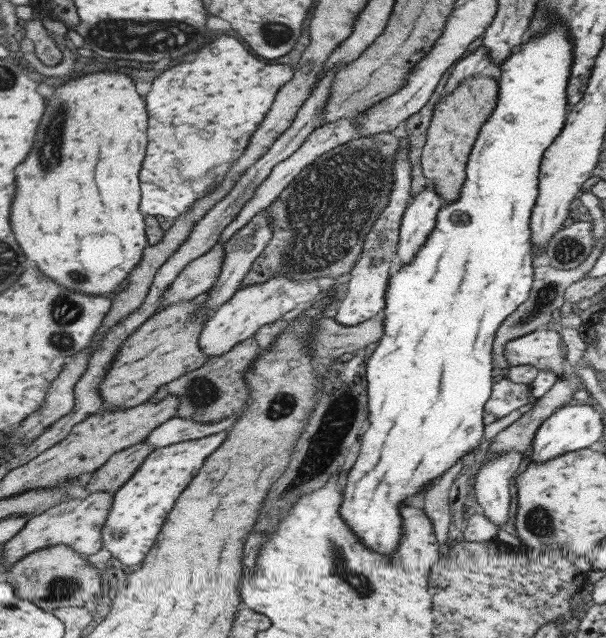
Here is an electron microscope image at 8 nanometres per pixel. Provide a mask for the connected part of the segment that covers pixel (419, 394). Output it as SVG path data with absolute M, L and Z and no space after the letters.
M551 21L539 35L533 35L527 41L519 43L519 46L511 51L511 55L507 59L503 59L503 63L499 65L497 101L495 101L495 107L493 107L491 115L481 125L481 129L479 129L467 157L466 177L460 189L459 198L453 204L445 205L437 213L435 228L432 233L429 233L427 241L425 241L421 251L417 253L415 261L411 261L411 263L397 261L391 275L389 289L387 289L386 309L382 314L385 319L385 335L378 342L377 349L375 349L368 361L369 428L362 436L358 458L348 471L349 477L345 479L345 500L343 500L343 507L341 508L343 519L347 521L351 531L359 537L359 541L365 543L369 549L385 555L385 557L391 557L401 545L401 539L403 539L403 514L399 513L399 509L403 509L407 499L421 493L423 487L429 481L434 481L437 477L440 478L449 467L455 465L457 459L467 455L471 449L475 449L483 439L481 415L483 415L483 405L486 405L493 383L491 381L493 338L499 324L503 322L503 319L509 313L512 313L523 301L527 300L531 289L531 258L533 255L529 242L529 215L538 195L538 168L541 163L542 153L561 132L569 108L565 88L571 71L571 62L573 62L571 61L571 58L573 58L571 50L573 50L573 43L569 39L567 27L557 23L557 21Z

